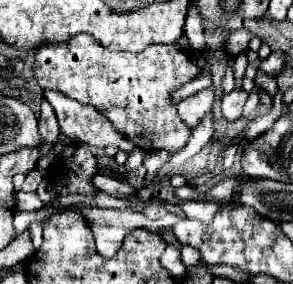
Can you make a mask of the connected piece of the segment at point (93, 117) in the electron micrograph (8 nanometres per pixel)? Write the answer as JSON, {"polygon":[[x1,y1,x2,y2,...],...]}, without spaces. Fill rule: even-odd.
{"polygon":[[45,89,43,97,53,105,61,133,67,135,71,141,89,145,93,149,115,145,127,155,135,149,135,145,127,137,123,137,109,123,109,119,103,113,99,113,95,107,81,105,75,99,69,99,53,89]]}

